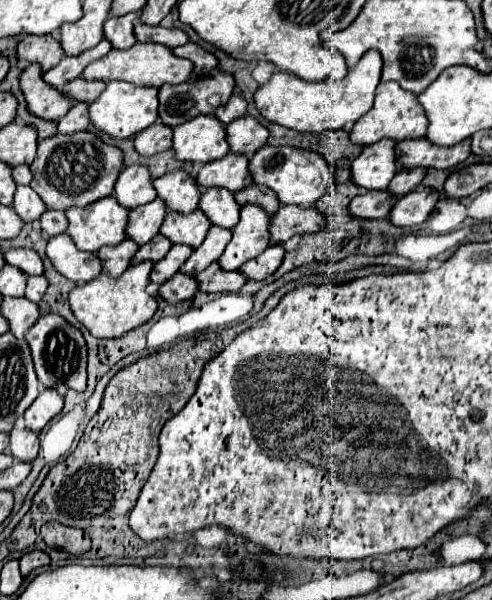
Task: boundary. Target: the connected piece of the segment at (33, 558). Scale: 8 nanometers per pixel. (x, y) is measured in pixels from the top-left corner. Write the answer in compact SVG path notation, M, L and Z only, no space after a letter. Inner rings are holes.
M33 550L33 552L25 554L25 556L19 560L19 564L21 564L21 574L23 574L23 576L29 576L35 568L49 566L51 560L49 560L49 556L47 556L45 552L41 552L41 550Z

